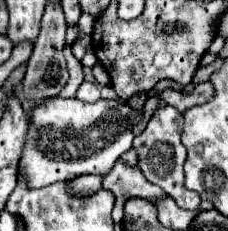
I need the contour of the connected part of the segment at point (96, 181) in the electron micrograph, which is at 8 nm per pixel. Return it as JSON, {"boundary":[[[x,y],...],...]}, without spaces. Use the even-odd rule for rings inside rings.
{"boundary":[[[80,175],[72,181],[68,181],[72,191],[78,195],[78,197],[84,197],[84,195],[92,195],[96,191],[102,189],[102,177],[100,175]]]}

